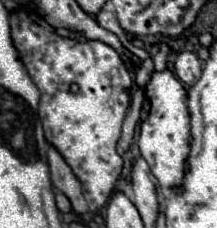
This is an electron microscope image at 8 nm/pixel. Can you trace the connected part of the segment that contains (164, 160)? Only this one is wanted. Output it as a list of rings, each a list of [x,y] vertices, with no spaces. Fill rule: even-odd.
[[[161,71],[153,73],[151,81],[144,89],[145,103],[141,111],[141,137],[139,151],[141,157],[151,167],[151,173],[157,177],[161,187],[173,189],[179,187],[185,177],[185,161],[189,157],[189,109],[187,109],[187,91],[183,83],[171,73]]]

